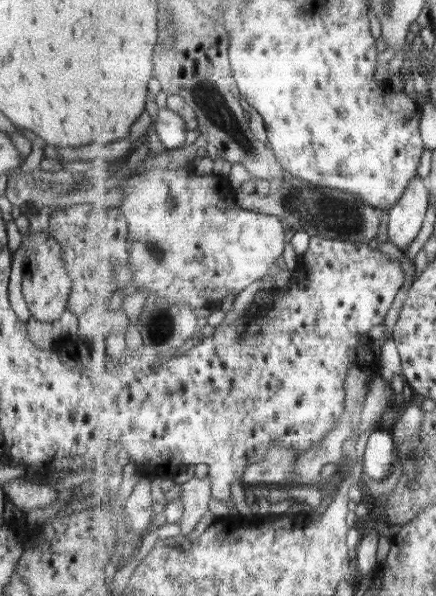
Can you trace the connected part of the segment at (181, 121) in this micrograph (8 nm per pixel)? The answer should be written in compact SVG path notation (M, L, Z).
M164 107L159 111L157 124L155 126L162 142L168 148L180 148L186 146L190 127L186 117L169 107Z

